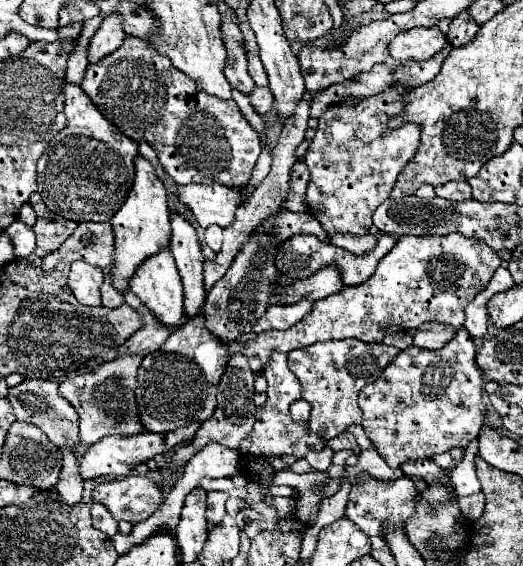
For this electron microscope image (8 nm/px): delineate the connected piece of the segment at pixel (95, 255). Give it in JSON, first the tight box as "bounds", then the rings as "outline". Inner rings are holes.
{"bounds":[44,223,114,273],"outline":[[[78,223],[74,233],[60,245],[58,251],[44,257],[44,271],[52,271],[54,265],[64,259],[72,261],[86,261],[100,267],[108,273],[112,265],[112,251],[114,251],[114,235],[110,223]]]}

